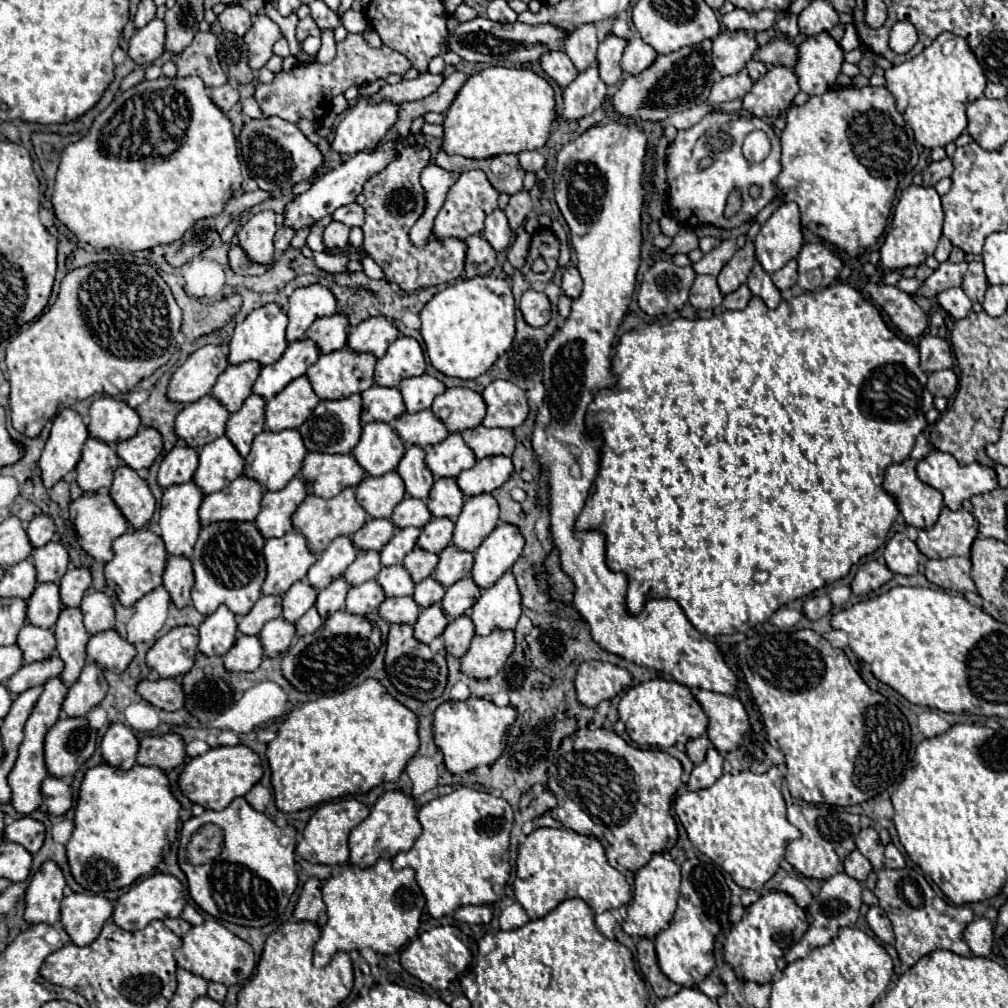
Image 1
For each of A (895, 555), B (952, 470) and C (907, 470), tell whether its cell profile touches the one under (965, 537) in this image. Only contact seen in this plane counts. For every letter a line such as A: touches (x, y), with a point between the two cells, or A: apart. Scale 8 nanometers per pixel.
A: touches (918, 548)
B: touches (951, 508)
C: touches (935, 521)

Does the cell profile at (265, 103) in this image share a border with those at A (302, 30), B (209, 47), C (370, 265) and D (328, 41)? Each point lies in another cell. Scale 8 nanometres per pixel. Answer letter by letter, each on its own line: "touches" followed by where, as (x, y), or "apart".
A: apart
B: apart
C: apart
D: touches (331, 59)

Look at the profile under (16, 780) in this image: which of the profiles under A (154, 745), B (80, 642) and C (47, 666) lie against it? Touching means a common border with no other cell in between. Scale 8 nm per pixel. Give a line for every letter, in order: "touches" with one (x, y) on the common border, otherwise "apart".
A: apart
B: touches (63, 681)
C: touches (50, 678)

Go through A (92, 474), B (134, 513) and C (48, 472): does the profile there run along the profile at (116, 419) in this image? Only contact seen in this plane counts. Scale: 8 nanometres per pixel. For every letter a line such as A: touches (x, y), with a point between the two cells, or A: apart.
A: touches (101, 440)
B: apart
C: touches (87, 428)

